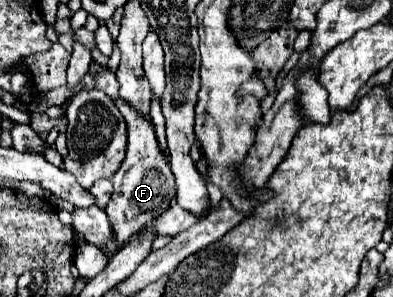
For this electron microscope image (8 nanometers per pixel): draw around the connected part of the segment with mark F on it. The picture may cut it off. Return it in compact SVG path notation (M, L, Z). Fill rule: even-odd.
M92 60L90 74L94 76L94 82L96 82L94 88L106 92L114 100L116 108L122 112L122 116L126 118L126 124L128 124L126 158L124 158L122 166L116 170L116 174L112 176L114 192L106 206L106 214L110 218L112 228L116 228L116 236L120 236L120 240L124 240L124 236L132 236L132 232L138 232L152 218L152 214L164 212L164 208L168 208L172 204L172 200L176 198L176 182L174 182L174 174L170 168L170 160L160 148L160 142L156 138L156 130L152 126L150 116L138 112L126 100L120 98L116 74L110 72L106 66Z

